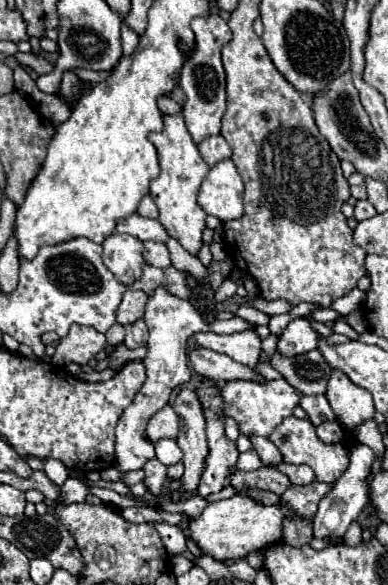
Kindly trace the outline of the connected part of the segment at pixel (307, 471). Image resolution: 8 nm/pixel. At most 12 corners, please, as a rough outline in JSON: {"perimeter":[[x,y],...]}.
{"perimeter":[[278,464],[292,484],[314,482],[312,468],[304,464]]}

